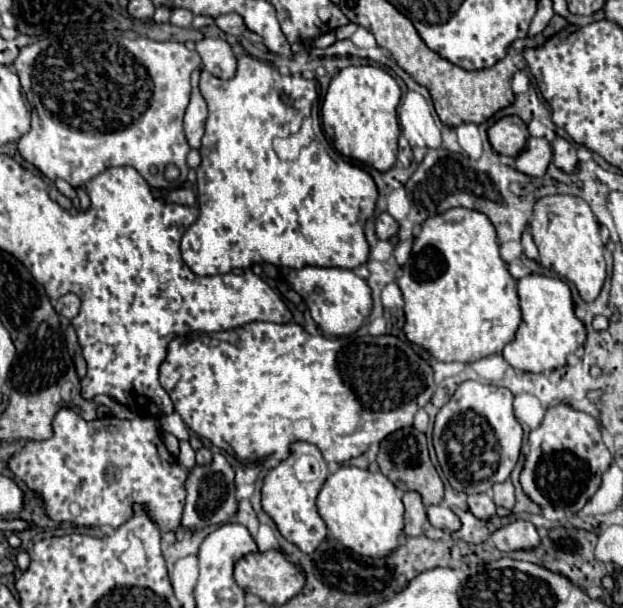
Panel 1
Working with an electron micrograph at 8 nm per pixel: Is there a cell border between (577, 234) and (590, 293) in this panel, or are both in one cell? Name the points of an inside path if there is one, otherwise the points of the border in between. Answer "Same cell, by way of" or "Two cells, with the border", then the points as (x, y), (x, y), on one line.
Same cell, by way of (587, 275)

